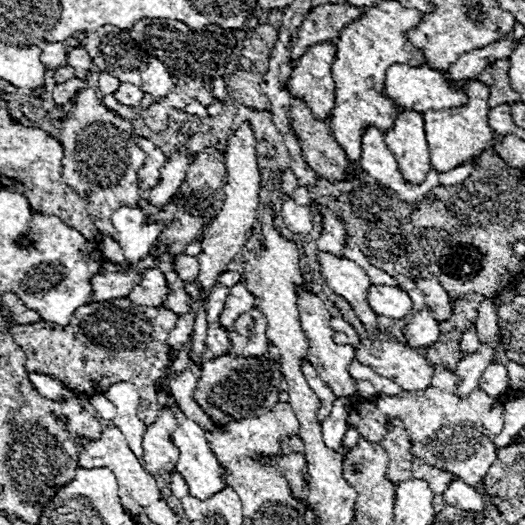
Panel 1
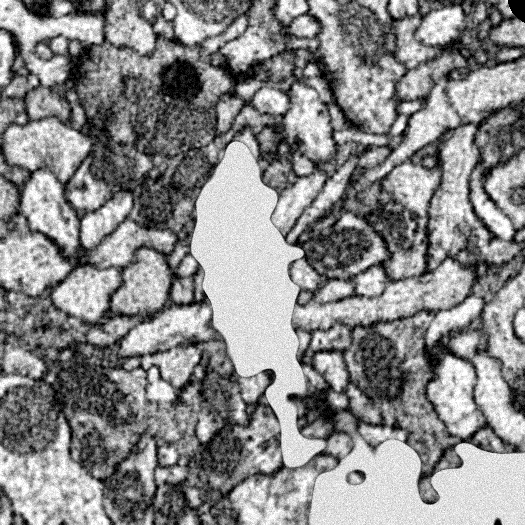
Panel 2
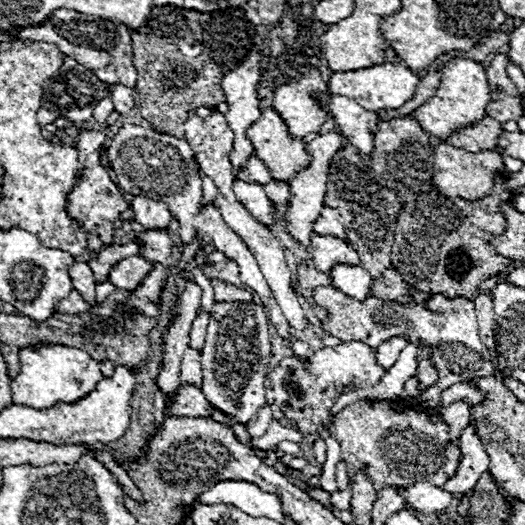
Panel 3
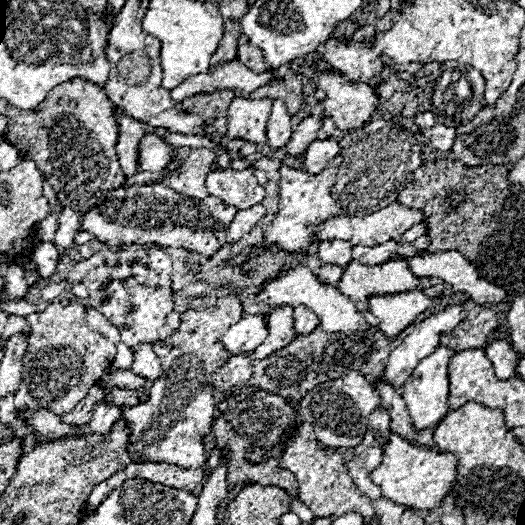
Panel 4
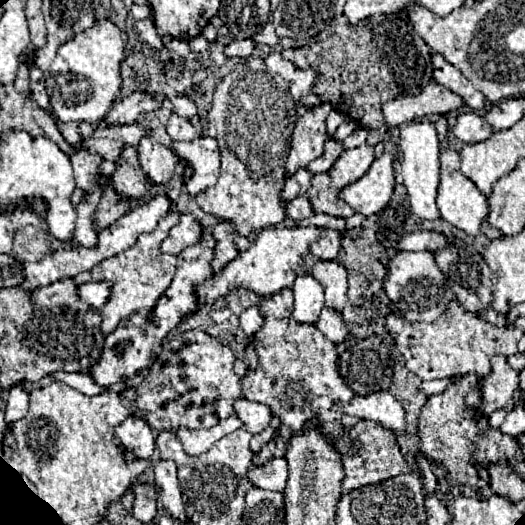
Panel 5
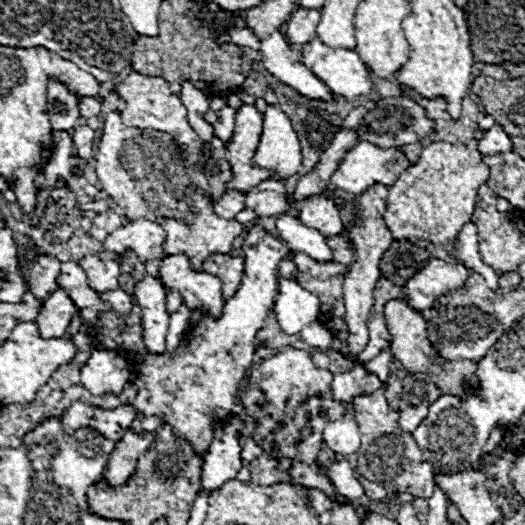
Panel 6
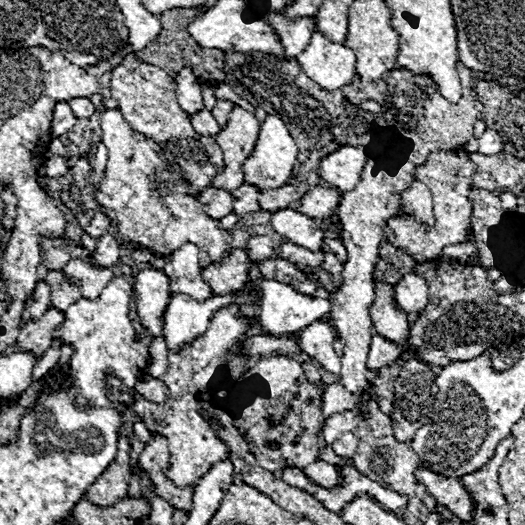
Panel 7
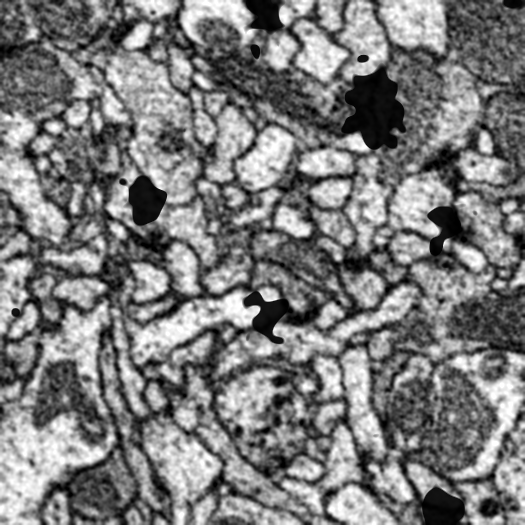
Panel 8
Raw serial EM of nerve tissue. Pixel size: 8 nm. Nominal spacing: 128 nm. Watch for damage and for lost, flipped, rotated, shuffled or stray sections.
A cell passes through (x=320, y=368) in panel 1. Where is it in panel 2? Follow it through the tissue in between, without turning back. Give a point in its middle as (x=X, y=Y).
(x=290, y=205)

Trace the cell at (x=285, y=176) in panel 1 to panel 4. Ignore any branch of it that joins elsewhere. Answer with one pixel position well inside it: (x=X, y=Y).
(x=378, y=255)

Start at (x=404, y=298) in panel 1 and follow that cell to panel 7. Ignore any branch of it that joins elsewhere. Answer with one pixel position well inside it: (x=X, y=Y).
(x=294, y=226)

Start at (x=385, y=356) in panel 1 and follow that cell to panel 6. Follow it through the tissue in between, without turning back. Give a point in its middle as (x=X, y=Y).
(x=292, y=401)

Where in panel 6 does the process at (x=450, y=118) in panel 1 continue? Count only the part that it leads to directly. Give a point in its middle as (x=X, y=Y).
(x=440, y=65)

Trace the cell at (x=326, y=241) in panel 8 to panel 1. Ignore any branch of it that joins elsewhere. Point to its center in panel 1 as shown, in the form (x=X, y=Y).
(x=437, y=300)

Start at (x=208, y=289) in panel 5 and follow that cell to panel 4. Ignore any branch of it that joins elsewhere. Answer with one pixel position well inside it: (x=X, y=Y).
(x=297, y=286)

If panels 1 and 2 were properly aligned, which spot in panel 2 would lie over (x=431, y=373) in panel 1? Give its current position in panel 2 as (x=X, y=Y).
(x=294, y=64)

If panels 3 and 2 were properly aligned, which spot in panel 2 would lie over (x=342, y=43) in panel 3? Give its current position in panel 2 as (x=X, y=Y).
(x=30, y=281)

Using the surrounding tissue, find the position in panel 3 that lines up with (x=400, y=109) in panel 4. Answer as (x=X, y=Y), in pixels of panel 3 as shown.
(x=91, y=148)

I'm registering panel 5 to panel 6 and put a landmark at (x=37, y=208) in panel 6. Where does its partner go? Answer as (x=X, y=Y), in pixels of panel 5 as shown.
(x=146, y=62)

